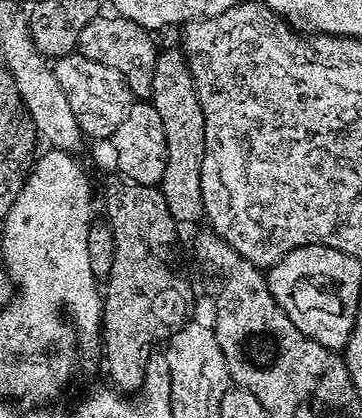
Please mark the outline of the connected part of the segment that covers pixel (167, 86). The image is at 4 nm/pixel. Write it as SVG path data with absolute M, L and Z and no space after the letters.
M179 47L159 53L154 66L154 82L150 102L162 118L162 134L166 134L166 170L158 185L166 198L166 206L177 225L192 224L204 216L201 170L204 161L204 114L197 98L196 87L188 70L187 60Z

